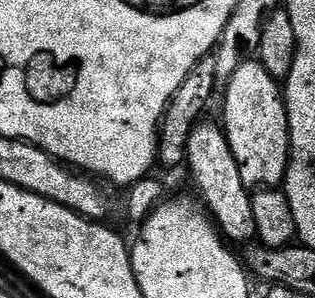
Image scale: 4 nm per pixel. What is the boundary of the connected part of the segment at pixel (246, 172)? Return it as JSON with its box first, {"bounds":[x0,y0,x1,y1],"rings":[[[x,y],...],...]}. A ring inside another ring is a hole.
{"bounds":[221,59,290,190],"rings":[[[247,59],[230,81],[225,82],[226,102],[222,105],[221,124],[226,131],[226,138],[232,147],[232,155],[236,157],[236,163],[240,169],[240,179],[251,190],[272,189],[281,186],[286,180],[286,168],[290,166],[290,128],[288,127],[288,115],[283,90],[279,82],[256,59]]]}

